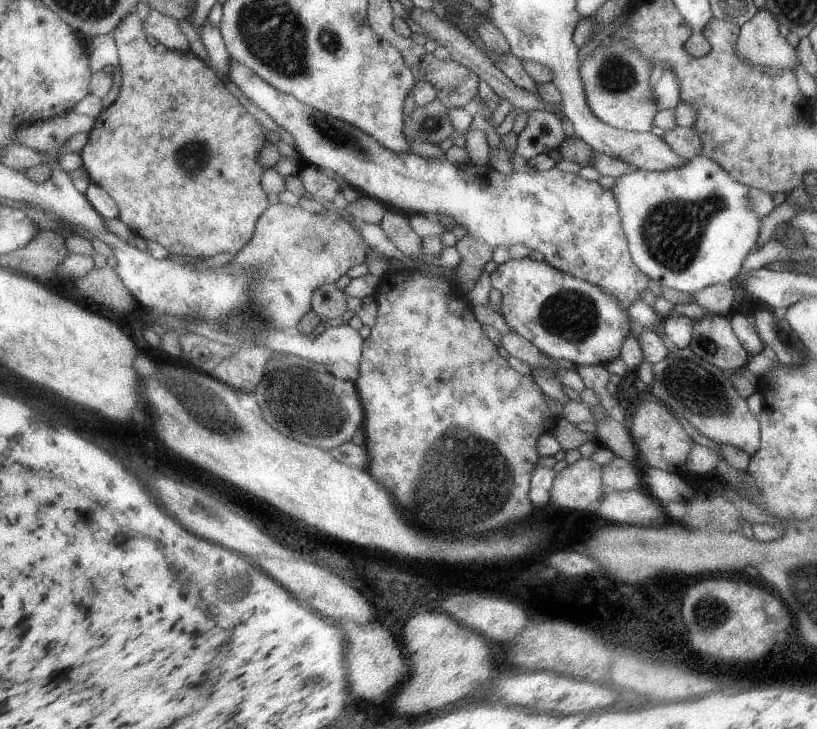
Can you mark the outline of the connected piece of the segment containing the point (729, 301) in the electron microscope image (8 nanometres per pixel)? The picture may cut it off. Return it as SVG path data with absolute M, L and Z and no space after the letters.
M715 284L701 288L691 294L693 302L699 304L708 314L726 315L734 311L735 296L730 285Z

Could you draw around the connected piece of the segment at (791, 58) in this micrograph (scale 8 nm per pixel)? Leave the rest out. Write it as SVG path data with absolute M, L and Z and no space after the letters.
M765 8L741 25L735 46L737 55L751 65L792 69L798 64L797 50L778 31L779 22Z

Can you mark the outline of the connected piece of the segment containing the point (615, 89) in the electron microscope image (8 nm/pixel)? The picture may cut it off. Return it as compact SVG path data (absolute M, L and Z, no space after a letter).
M612 38L602 42L581 66L590 110L602 122L614 128L634 132L650 131L658 111L650 86L651 70L652 64L629 43Z

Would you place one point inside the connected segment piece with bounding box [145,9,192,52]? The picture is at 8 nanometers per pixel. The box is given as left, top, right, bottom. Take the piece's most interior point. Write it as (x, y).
(166, 28)

